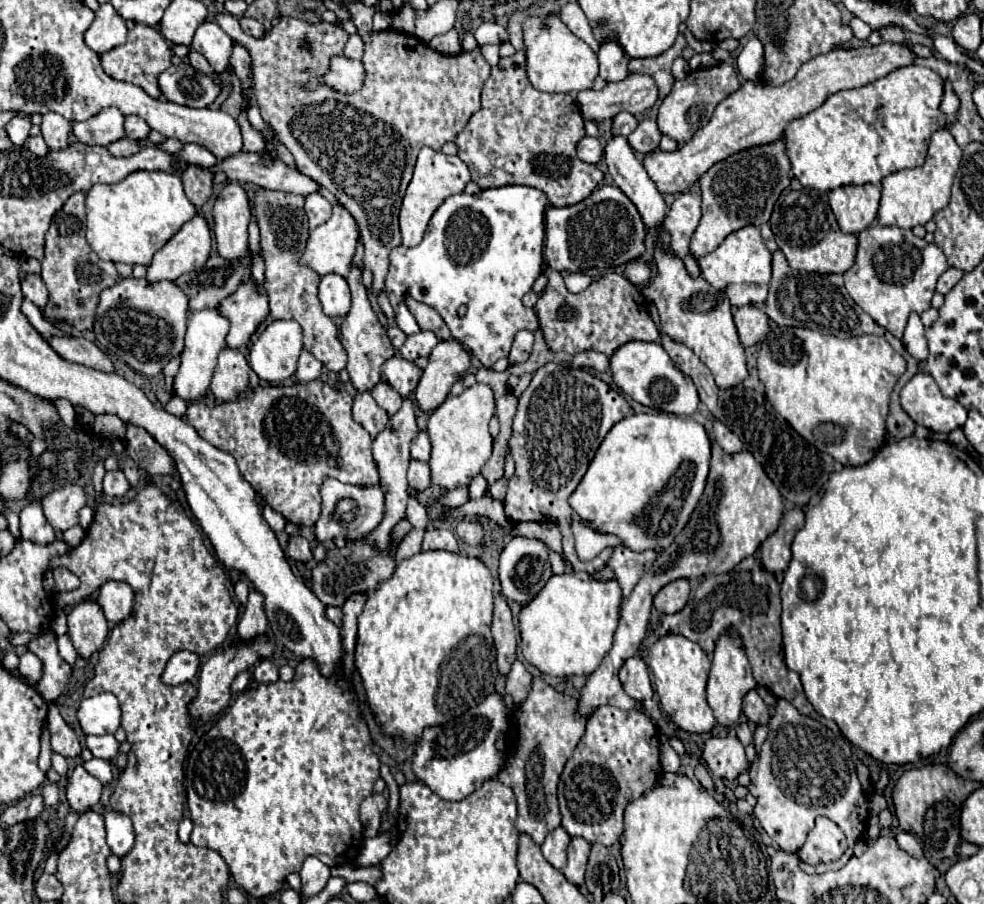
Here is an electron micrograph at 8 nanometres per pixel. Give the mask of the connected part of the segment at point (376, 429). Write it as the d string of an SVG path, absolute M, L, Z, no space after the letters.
M359 392L353 402L353 418L375 438L389 422L389 414L373 400L371 392Z

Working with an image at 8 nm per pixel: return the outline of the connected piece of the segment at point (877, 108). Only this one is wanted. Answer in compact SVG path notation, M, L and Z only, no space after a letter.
M903 66L867 86L831 94L817 110L789 122L785 144L795 178L807 188L831 192L847 184L881 186L881 180L893 172L923 166L933 130L945 128L943 116L939 116L939 96L943 96L943 84L939 80L941 76L925 66Z

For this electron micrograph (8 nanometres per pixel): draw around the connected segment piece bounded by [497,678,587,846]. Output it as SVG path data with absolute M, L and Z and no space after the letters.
M533 678L531 692L527 700L513 712L507 730L507 756L503 770L497 778L509 786L517 796L517 830L531 836L531 840L541 846L545 836L561 824L559 804L557 804L557 784L565 762L571 758L577 742L585 732L585 718L575 712L577 700L557 692L553 686L545 684L541 678Z

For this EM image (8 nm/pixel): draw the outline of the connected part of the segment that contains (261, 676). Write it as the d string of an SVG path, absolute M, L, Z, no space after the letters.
M261 660L253 672L257 682L269 684L269 682L277 682L279 680L279 668L271 662L271 660Z

